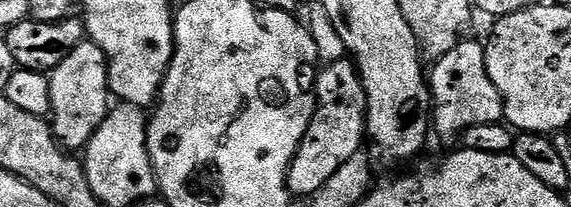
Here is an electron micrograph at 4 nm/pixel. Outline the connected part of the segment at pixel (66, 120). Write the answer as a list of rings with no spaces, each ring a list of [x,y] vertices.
[[[86,39],[71,51],[71,55],[67,55],[67,59],[63,59],[63,63],[53,68],[48,79],[51,83],[53,137],[66,151],[84,150],[111,108],[109,60],[93,40]]]

